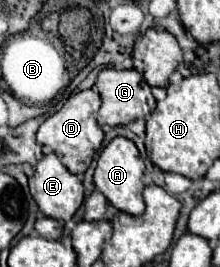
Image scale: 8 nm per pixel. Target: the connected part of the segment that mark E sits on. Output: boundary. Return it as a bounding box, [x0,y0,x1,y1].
[28,153,83,221]

